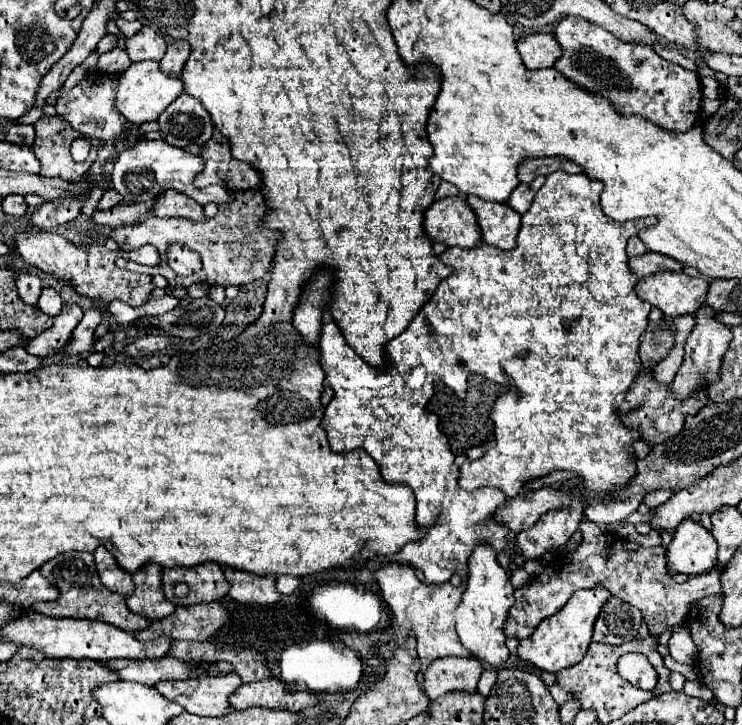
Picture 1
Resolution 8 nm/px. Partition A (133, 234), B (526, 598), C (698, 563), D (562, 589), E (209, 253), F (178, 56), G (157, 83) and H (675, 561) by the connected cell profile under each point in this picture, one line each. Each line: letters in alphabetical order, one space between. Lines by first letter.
A E
B D
C H
F
G

